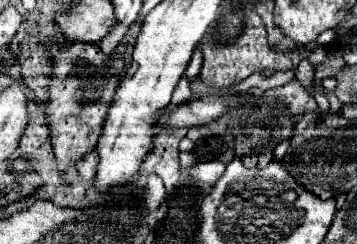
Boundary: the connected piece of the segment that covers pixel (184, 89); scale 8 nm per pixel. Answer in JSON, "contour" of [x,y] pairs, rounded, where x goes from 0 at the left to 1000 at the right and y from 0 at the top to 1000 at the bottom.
{"contour":[[[518,316],[518,324],[513,324],[513,332],[501,332],[501,348],[490,357],[490,373],[485,373],[485,406],[479,406],[479,422],[473,422],[473,430],[501,439],[501,422],[507,422],[507,430],[513,430],[513,422],[529,422],[529,414],[535,414],[535,398],[541,398],[541,365],[535,365],[529,324]]]}

